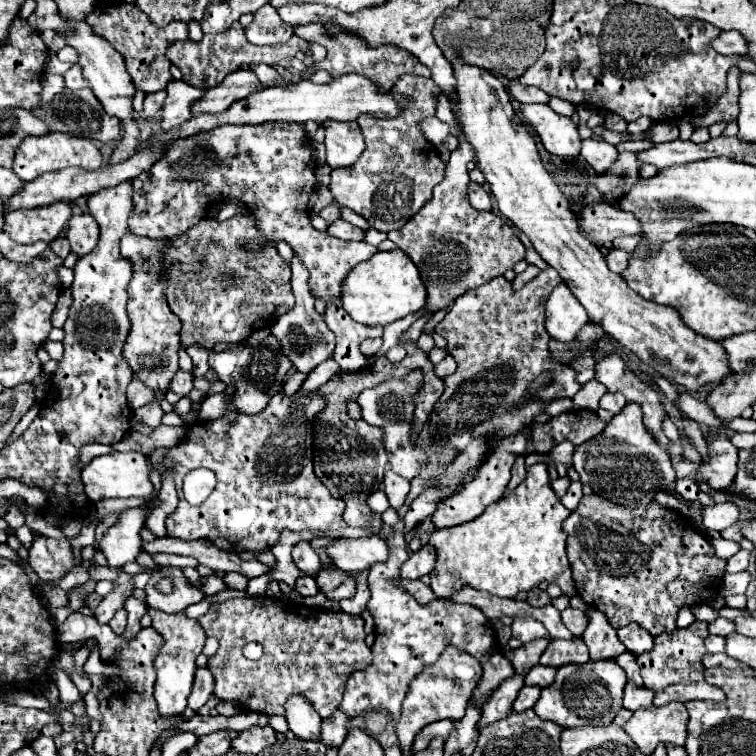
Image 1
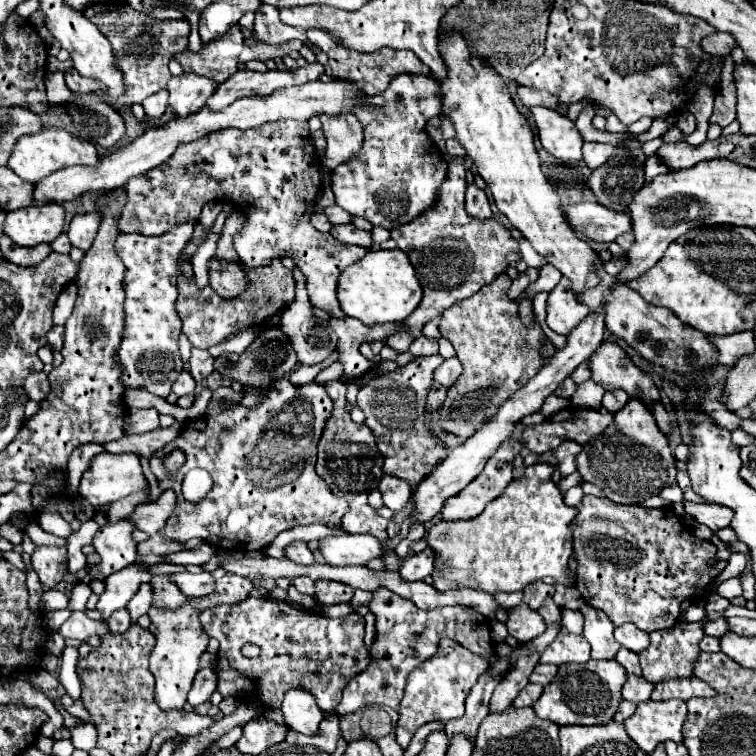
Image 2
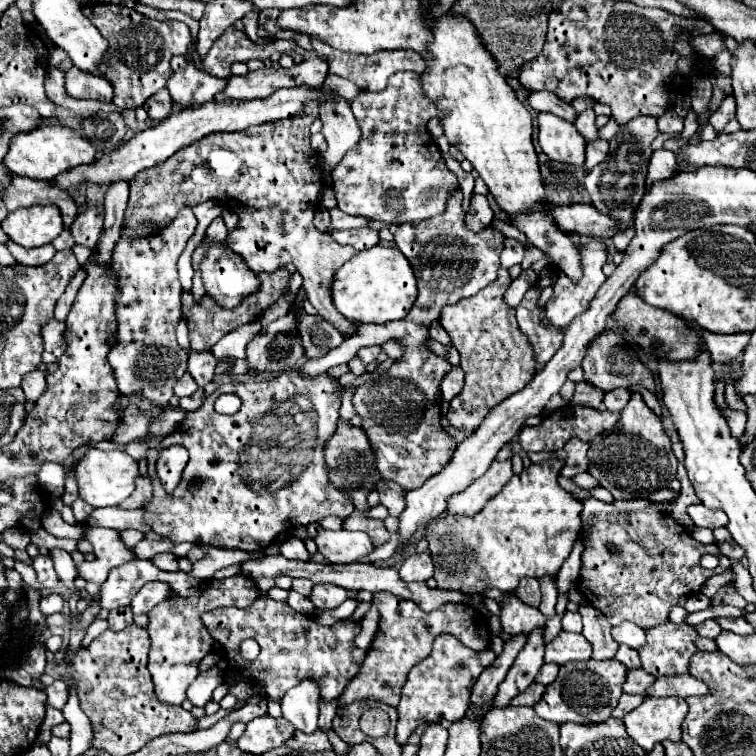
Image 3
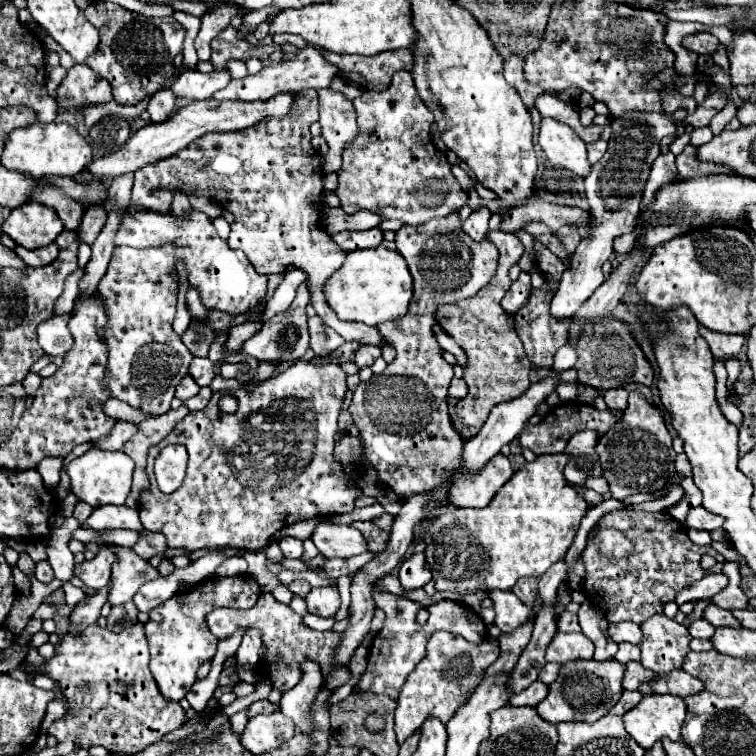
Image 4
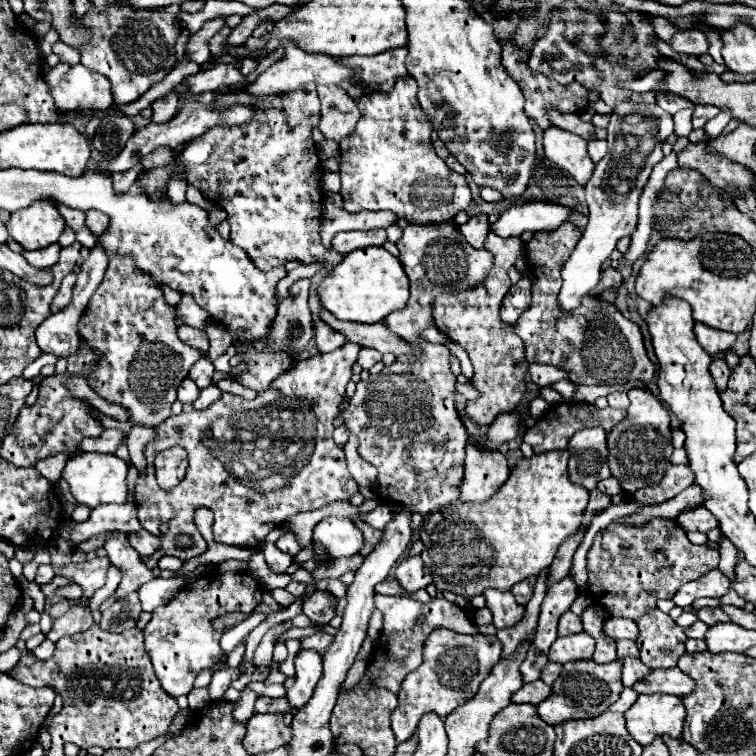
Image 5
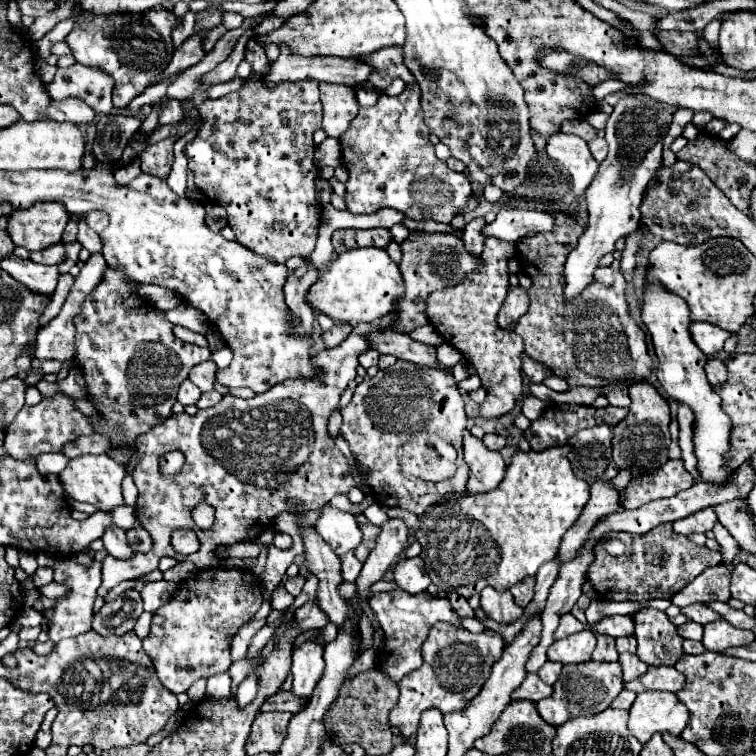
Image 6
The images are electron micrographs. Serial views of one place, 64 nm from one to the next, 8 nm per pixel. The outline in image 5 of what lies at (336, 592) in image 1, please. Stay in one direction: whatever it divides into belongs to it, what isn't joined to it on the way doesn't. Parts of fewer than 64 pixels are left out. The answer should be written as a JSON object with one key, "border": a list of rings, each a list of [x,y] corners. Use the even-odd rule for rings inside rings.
{"border":[[[318,590],[316,594],[304,598],[304,602],[302,602],[302,612],[310,618],[312,624],[316,624],[316,626],[326,626],[326,624],[334,618],[334,612],[332,612],[332,608],[330,608],[332,598],[334,598],[332,594]]]}

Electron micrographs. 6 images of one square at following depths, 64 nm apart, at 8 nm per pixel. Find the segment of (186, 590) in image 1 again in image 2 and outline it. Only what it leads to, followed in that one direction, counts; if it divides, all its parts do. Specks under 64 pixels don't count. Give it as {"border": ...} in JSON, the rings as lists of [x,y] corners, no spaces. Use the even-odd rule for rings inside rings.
{"border":[[[164,574],[164,576],[156,576],[152,580],[152,584],[156,584],[156,600],[154,600],[154,606],[158,606],[158,608],[178,608],[180,604],[184,604],[184,600],[190,600],[168,578],[170,576]]]}

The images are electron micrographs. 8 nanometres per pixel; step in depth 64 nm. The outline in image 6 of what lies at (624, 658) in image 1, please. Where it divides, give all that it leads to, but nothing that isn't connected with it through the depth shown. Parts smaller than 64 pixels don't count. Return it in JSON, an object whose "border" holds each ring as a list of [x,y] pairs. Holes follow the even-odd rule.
{"border":[[[624,636],[624,638],[616,638],[616,648],[618,652],[636,652],[636,638],[634,636]]]}

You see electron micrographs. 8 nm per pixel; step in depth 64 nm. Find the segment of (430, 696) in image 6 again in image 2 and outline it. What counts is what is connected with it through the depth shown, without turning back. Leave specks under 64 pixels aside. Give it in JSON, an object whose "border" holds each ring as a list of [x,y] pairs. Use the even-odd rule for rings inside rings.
{"border":[[[442,638],[440,646],[436,650],[436,656],[422,662],[418,668],[414,668],[408,676],[408,684],[404,688],[404,698],[400,702],[400,720],[396,724],[396,740],[402,748],[410,744],[410,738],[414,736],[416,728],[420,728],[426,722],[438,720],[448,722],[452,718],[464,716],[464,700],[470,692],[470,688],[476,684],[478,676],[488,670],[488,658],[478,656],[470,652],[468,648],[460,646],[458,642],[450,638]]]}

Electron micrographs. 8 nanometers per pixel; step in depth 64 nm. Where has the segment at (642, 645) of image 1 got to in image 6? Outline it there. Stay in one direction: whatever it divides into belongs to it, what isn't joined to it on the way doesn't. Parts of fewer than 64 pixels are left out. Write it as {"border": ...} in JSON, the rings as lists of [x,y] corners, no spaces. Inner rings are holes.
{"border":[[[604,616],[600,622],[592,624],[594,632],[600,634],[608,634],[612,638],[620,638],[620,636],[632,636],[634,624],[630,616]]]}

